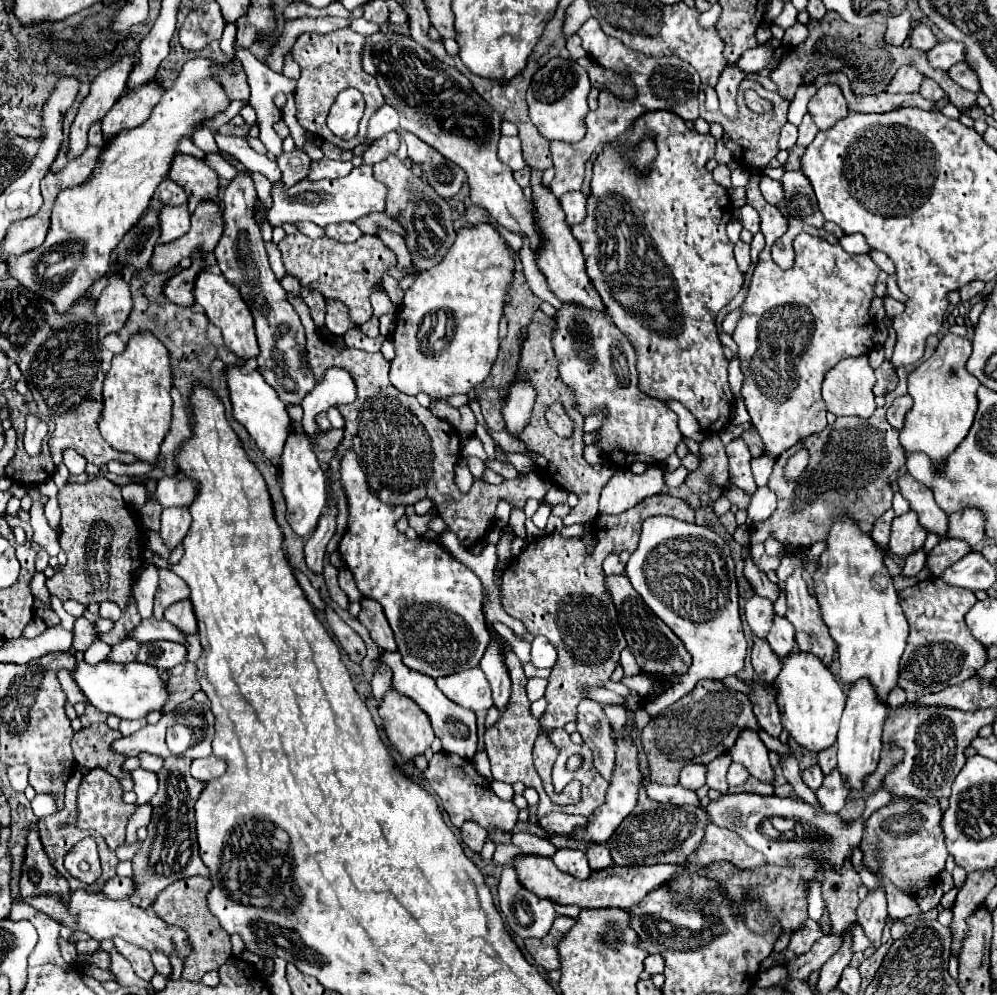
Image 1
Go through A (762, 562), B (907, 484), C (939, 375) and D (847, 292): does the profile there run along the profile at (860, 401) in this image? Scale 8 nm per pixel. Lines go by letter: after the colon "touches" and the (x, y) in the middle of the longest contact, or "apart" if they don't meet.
A: touches (857, 415)
B: apart
C: apart
D: touches (828, 371)

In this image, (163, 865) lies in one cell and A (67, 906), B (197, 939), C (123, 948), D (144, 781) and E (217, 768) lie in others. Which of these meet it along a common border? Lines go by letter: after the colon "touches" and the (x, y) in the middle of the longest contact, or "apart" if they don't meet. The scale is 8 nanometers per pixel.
A: touches (141, 905)
B: touches (177, 881)
C: apart
D: touches (157, 787)
E: touches (192, 776)

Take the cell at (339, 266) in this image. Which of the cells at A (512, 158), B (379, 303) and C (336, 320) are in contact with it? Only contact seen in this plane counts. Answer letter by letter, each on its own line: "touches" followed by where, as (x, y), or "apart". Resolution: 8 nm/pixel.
A: apart
B: touches (369, 298)
C: touches (348, 309)

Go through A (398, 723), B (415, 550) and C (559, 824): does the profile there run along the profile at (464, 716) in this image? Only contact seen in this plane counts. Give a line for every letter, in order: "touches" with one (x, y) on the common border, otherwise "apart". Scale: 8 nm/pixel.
A: touches (418, 707)
B: touches (414, 669)
C: apart

